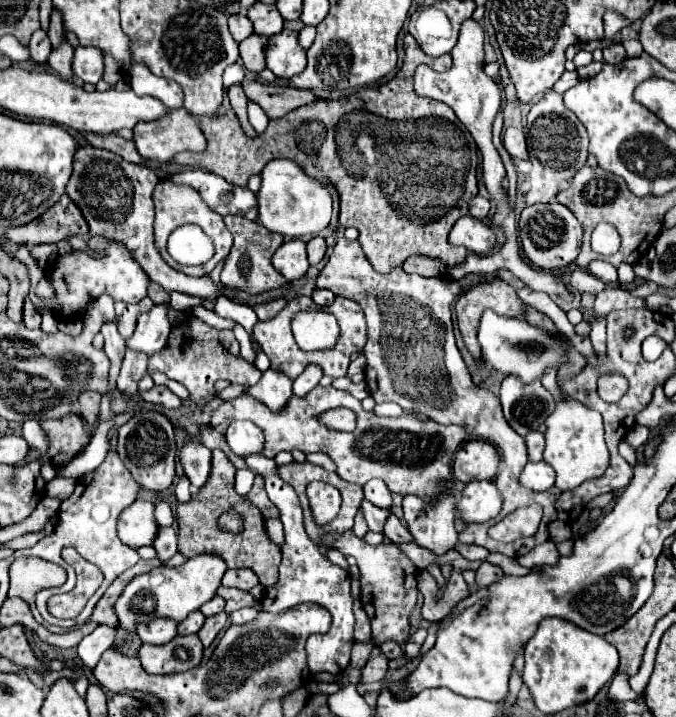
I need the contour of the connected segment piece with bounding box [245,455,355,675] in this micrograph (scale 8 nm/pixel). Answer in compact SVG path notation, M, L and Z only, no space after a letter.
M265 455L259 457L245 457L245 463L259 473L265 479L265 489L269 499L275 503L279 509L279 519L283 523L285 531L285 543L281 547L283 551L283 561L279 565L279 583L275 589L267 589L263 595L263 611L272 609L273 613L286 611L301 603L317 603L323 605L331 617L333 617L333 631L323 633L323 635L311 635L307 639L305 651L307 651L307 665L311 673L331 673L331 675L341 675L347 665L349 665L349 655L351 655L351 645L355 643L353 639L353 599L349 593L351 587L351 577L345 569L339 565L333 565L325 553L319 549L317 543L313 543L303 527L303 515L301 515L301 505L295 489L285 483L279 473L277 473L277 463L273 459L267 459Z

